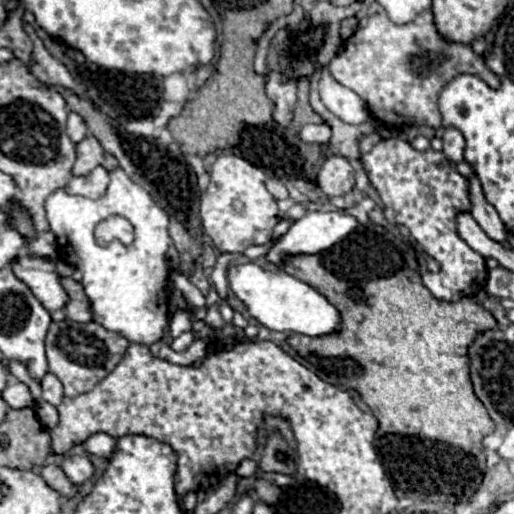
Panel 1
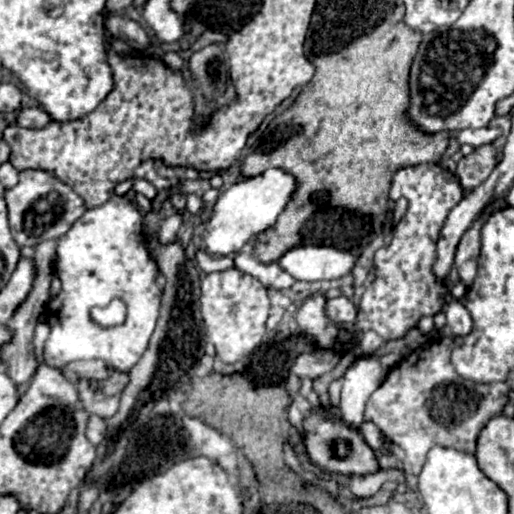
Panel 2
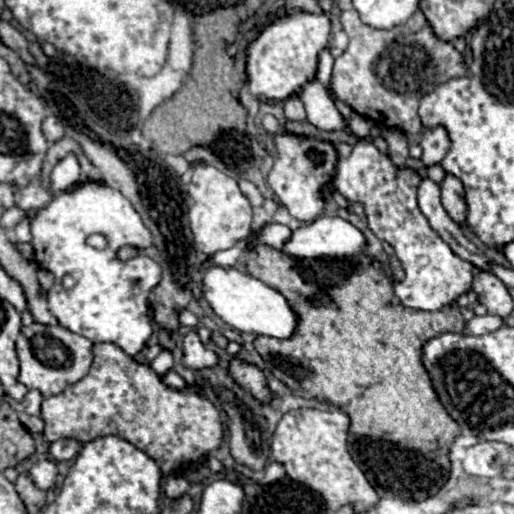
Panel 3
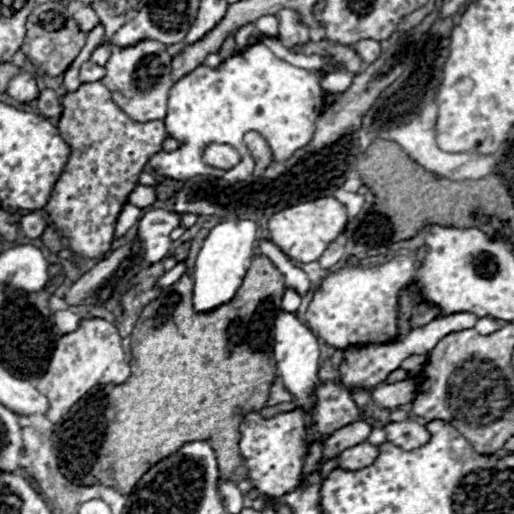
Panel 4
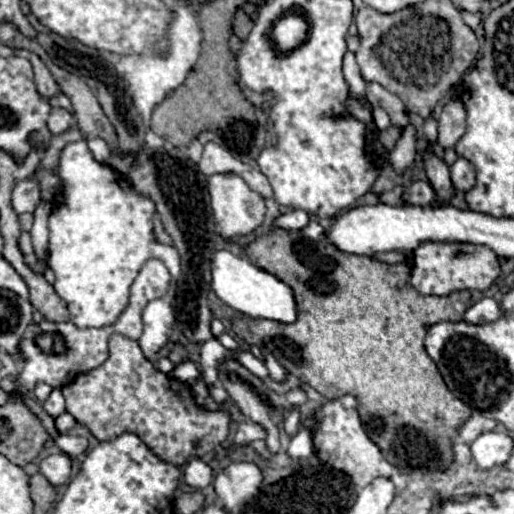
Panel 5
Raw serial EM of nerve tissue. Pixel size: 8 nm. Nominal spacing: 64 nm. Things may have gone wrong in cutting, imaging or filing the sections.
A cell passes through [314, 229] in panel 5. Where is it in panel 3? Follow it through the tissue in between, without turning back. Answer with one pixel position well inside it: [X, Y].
[276, 235]

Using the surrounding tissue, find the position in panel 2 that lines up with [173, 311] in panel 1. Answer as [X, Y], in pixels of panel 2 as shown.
[145, 224]

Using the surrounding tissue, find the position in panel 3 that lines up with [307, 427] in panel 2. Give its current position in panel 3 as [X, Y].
[262, 82]

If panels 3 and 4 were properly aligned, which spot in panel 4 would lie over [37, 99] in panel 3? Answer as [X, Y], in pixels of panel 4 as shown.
[394, 35]

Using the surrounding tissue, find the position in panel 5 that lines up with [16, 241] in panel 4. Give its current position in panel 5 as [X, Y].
[212, 494]

